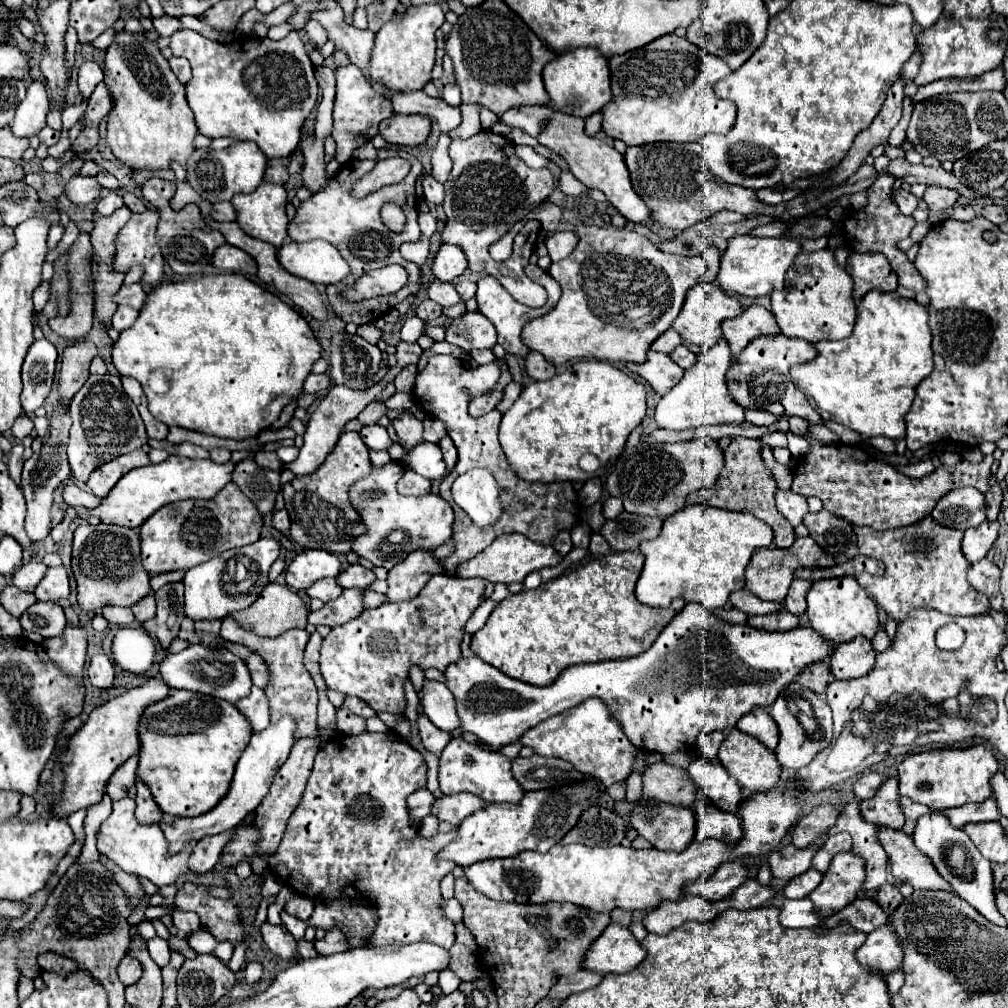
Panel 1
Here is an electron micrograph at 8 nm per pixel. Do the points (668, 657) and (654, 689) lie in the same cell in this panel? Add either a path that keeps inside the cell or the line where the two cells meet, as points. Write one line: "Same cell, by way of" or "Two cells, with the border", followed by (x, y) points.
Same cell, by way of (670, 675)

